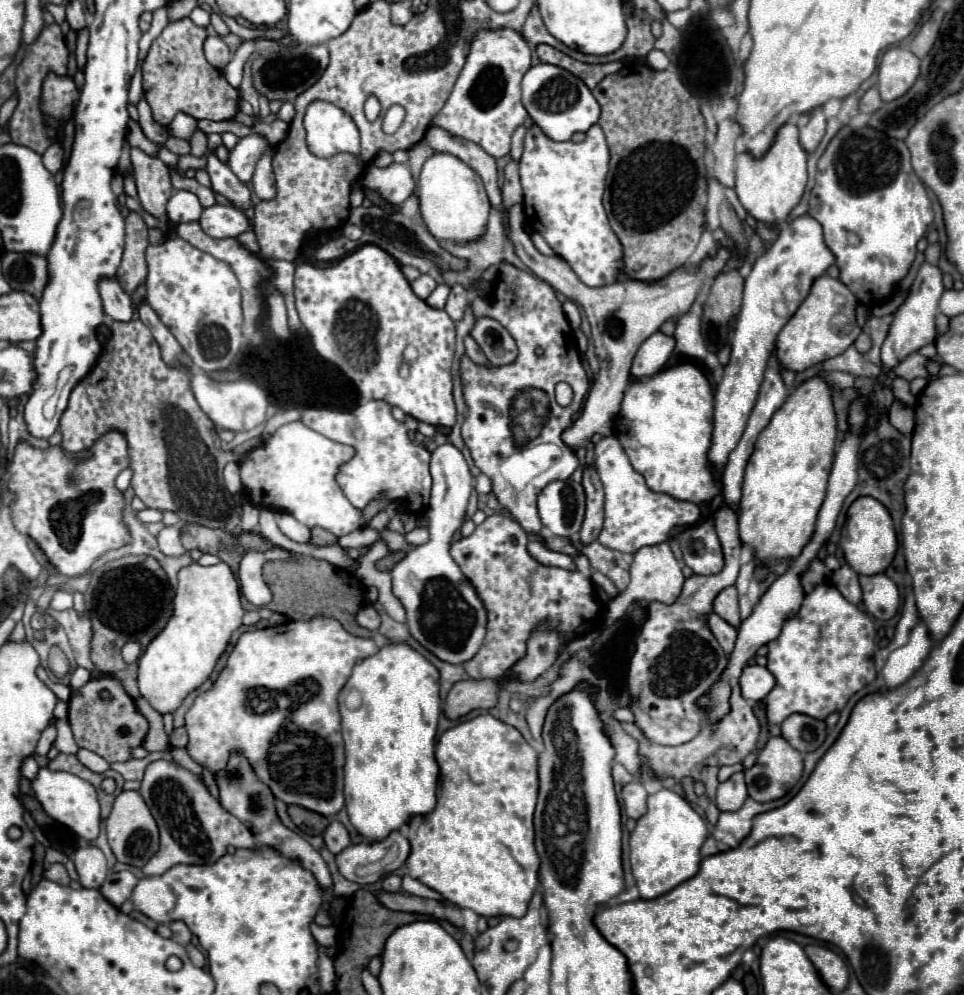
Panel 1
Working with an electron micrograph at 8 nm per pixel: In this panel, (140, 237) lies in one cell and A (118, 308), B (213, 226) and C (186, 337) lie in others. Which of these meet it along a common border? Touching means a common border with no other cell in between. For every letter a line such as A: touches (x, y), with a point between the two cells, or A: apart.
A: touches (122, 286)
B: apart
C: touches (146, 264)

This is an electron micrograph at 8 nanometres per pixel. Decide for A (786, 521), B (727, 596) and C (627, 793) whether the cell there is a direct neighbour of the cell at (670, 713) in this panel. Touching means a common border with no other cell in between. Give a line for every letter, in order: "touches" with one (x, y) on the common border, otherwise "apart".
A: touches (737, 528)
B: touches (718, 593)
C: apart

